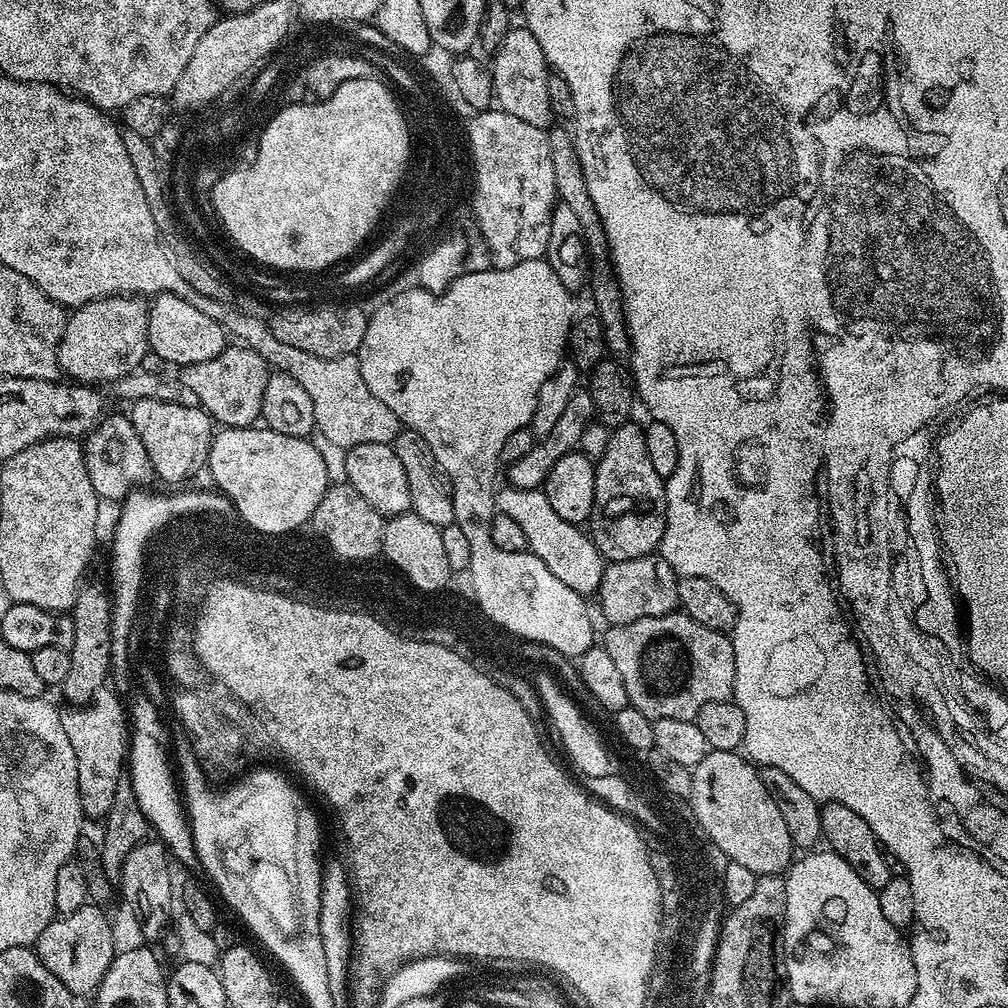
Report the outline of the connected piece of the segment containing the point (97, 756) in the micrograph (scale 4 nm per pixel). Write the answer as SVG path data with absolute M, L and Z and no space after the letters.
M111 687L99 688L86 704L68 706L61 711L62 730L70 738L70 746L74 749L74 758L78 758L78 794L82 798L82 810L85 817L103 818L108 815L114 790L120 777L125 775L130 739L130 716L122 703L121 697Z

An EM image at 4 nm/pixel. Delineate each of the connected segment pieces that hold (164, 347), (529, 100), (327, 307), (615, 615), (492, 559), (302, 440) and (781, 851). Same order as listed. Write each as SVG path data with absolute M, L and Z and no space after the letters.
M162 292L148 304L148 346L151 355L165 360L168 364L187 366L198 362L210 362L226 346L224 327L210 314L202 314L198 306L194 306L186 298Z
M527 26L519 27L509 27L508 33L491 57L494 100L499 111L509 112L514 118L522 118L522 122L530 122L530 126L547 129L553 123L552 88L548 85L550 69L542 54L542 46L538 46L538 38L530 34Z
M319 304L277 307L277 312L270 316L274 338L297 350L306 350L306 354L318 354L318 358L338 358L359 353L362 338L366 338L369 313L363 312L356 304Z
M658 554L611 561L604 569L598 599L609 625L625 625L639 618L660 617L679 607L679 576Z
M494 538L470 540L467 575L472 576L475 603L505 633L545 644L567 658L579 658L594 646L596 632L588 613L589 601L570 590L534 553L502 550L502 546L494 546Z
M249 426L246 428L225 428L221 427L219 431L213 435L212 449L208 452L208 463L206 465L207 475L212 475L211 482L219 491L232 500L237 512L244 513L250 526L256 528L267 529L267 531L279 531L280 529L292 528L294 526L305 526L311 515L316 511L318 502L322 502L322 498L328 493L330 479L328 479L328 464L324 461L324 456L318 449L312 445L311 439L303 436L291 436L290 434L278 434L273 428L267 426Z
M709 750L691 773L698 822L708 828L710 838L722 848L728 859L754 870L756 876L787 873L794 860L790 830L786 830L786 818L782 818L778 806L774 806L774 798L770 798L757 765L739 751Z

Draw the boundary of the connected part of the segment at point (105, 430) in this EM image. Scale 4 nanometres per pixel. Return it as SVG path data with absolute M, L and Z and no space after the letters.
M105 415L100 423L83 437L82 447L86 474L90 474L90 486L94 486L101 501L123 501L131 492L143 489L153 483L154 473L150 454L146 454L146 446L142 446L142 438L138 438L138 430L134 430L131 419L127 415Z

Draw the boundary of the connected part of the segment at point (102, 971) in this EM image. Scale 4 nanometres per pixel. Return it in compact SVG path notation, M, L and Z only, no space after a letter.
M83 904L74 910L74 914L57 915L50 926L42 930L34 945L42 966L46 966L46 970L50 970L50 974L54 974L54 978L58 978L58 982L62 982L62 986L66 986L66 990L76 998L95 993L118 951L107 914L95 908L94 904Z

